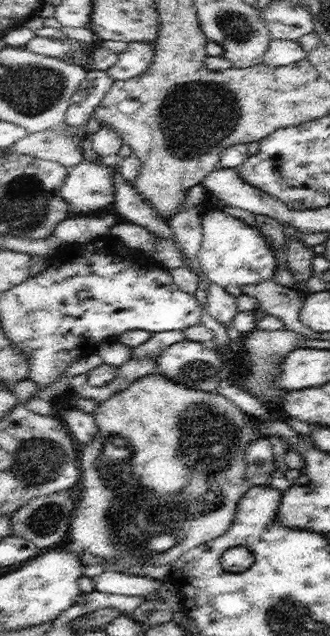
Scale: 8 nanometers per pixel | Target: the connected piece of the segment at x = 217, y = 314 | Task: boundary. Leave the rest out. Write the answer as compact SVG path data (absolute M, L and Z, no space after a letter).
M212 282L208 288L208 298L202 302L214 319L226 326L235 327L235 317L240 314L239 298L230 294L224 285Z

